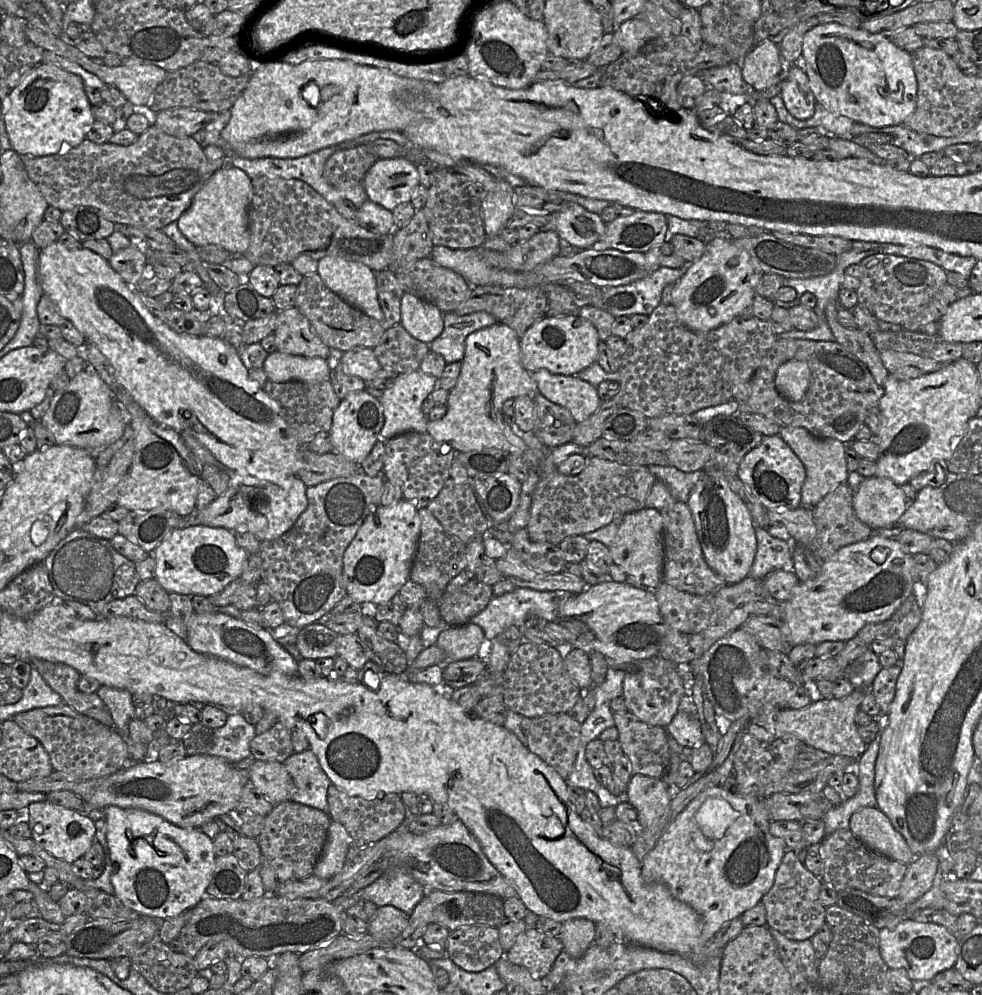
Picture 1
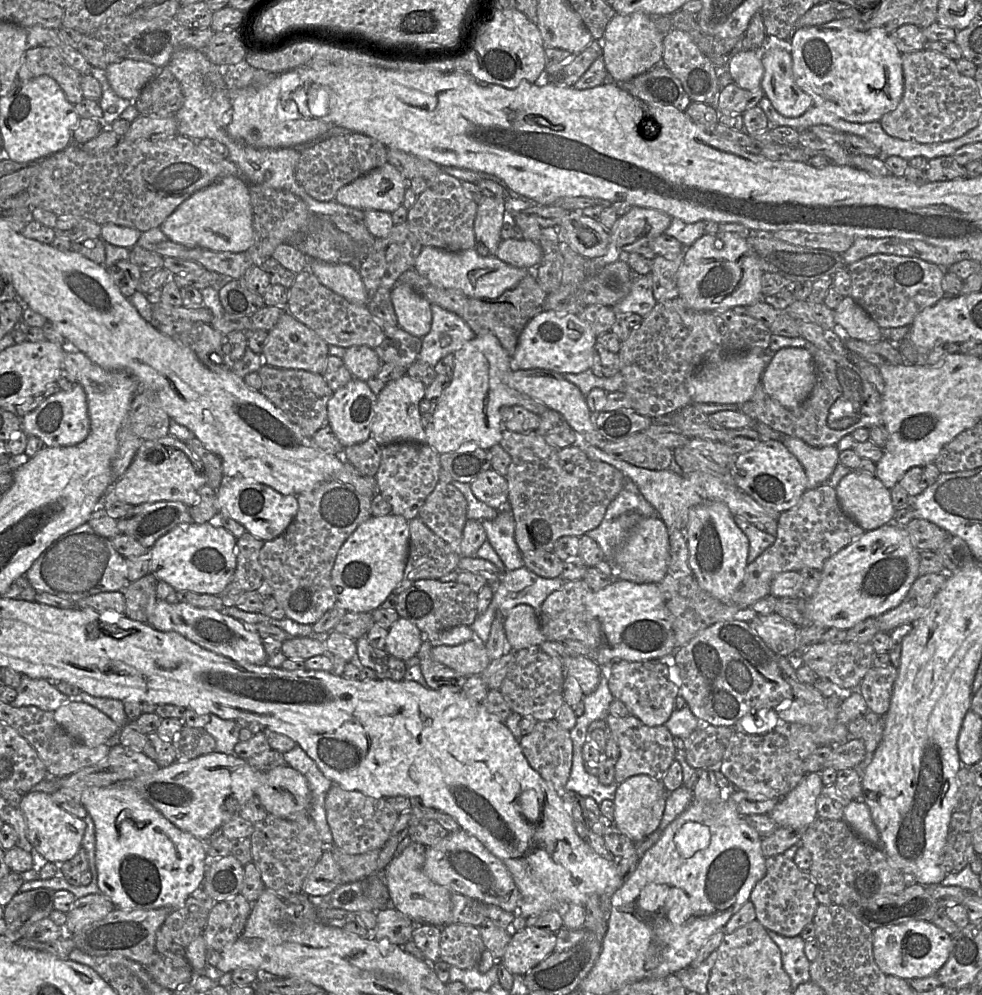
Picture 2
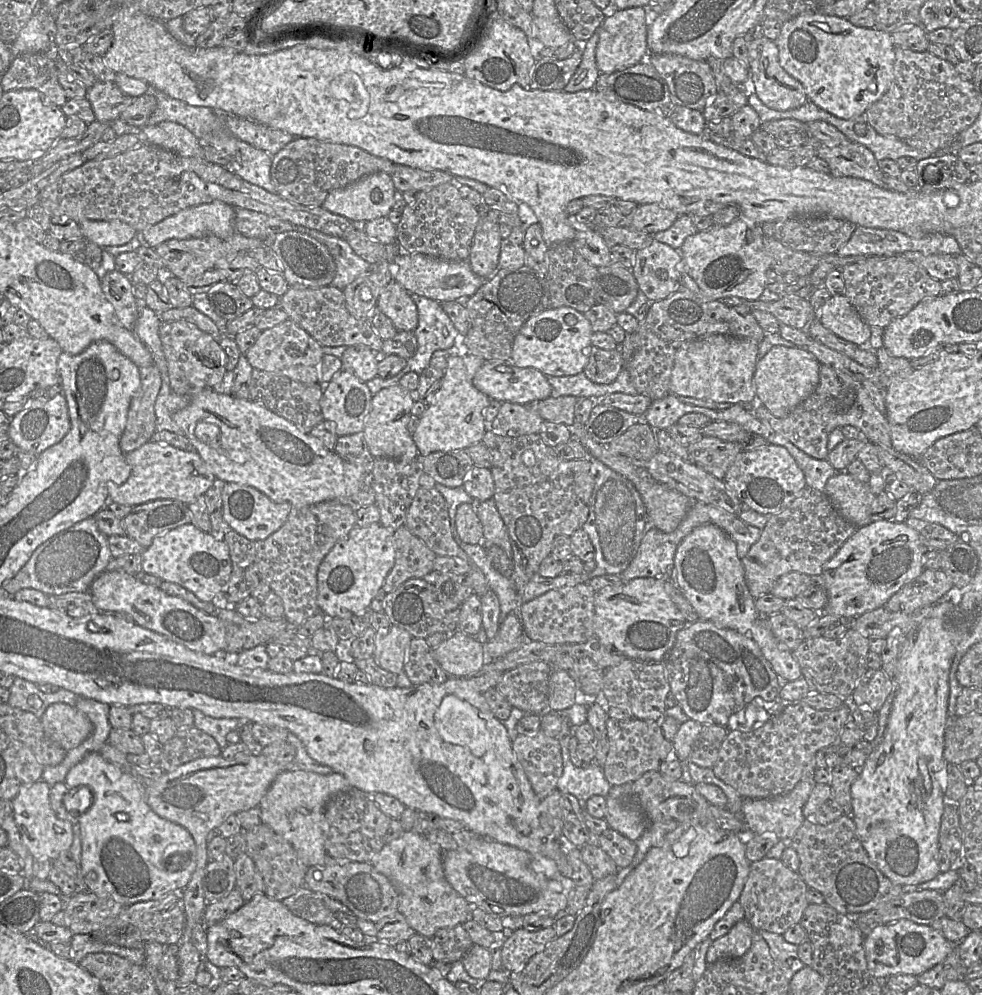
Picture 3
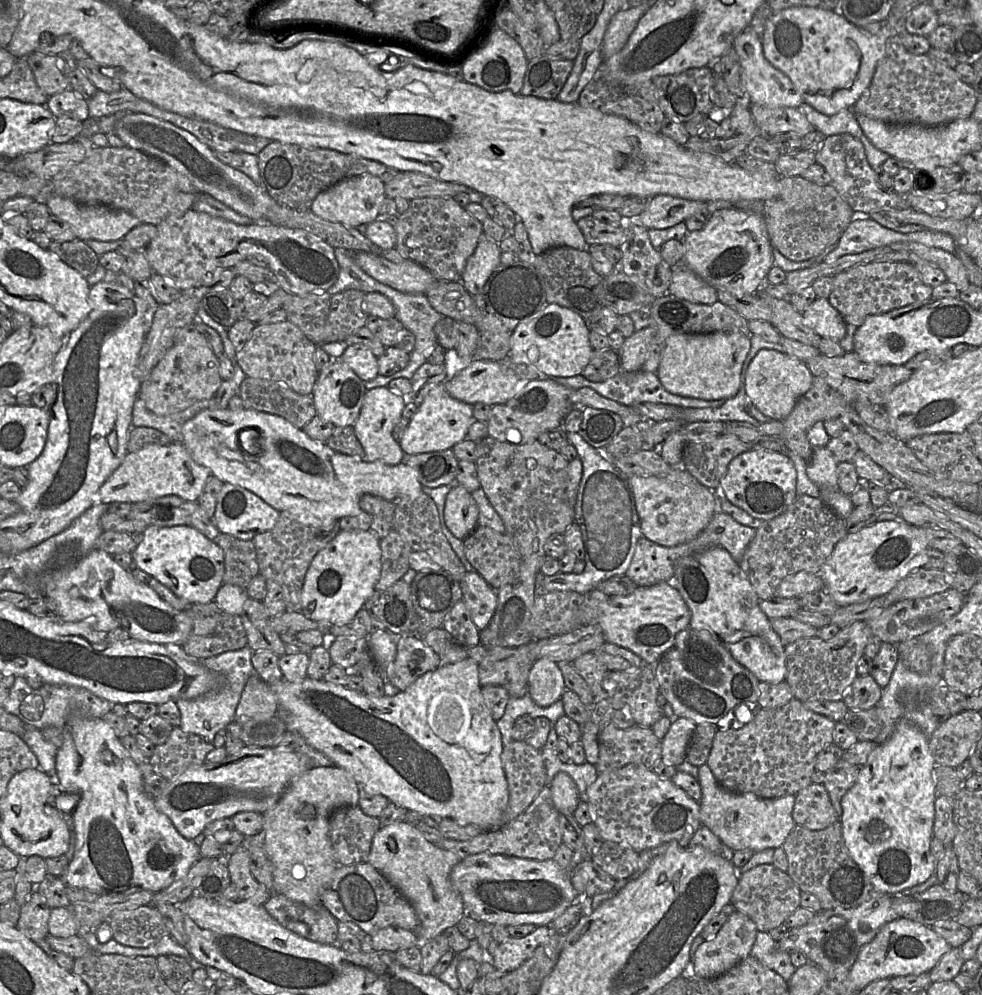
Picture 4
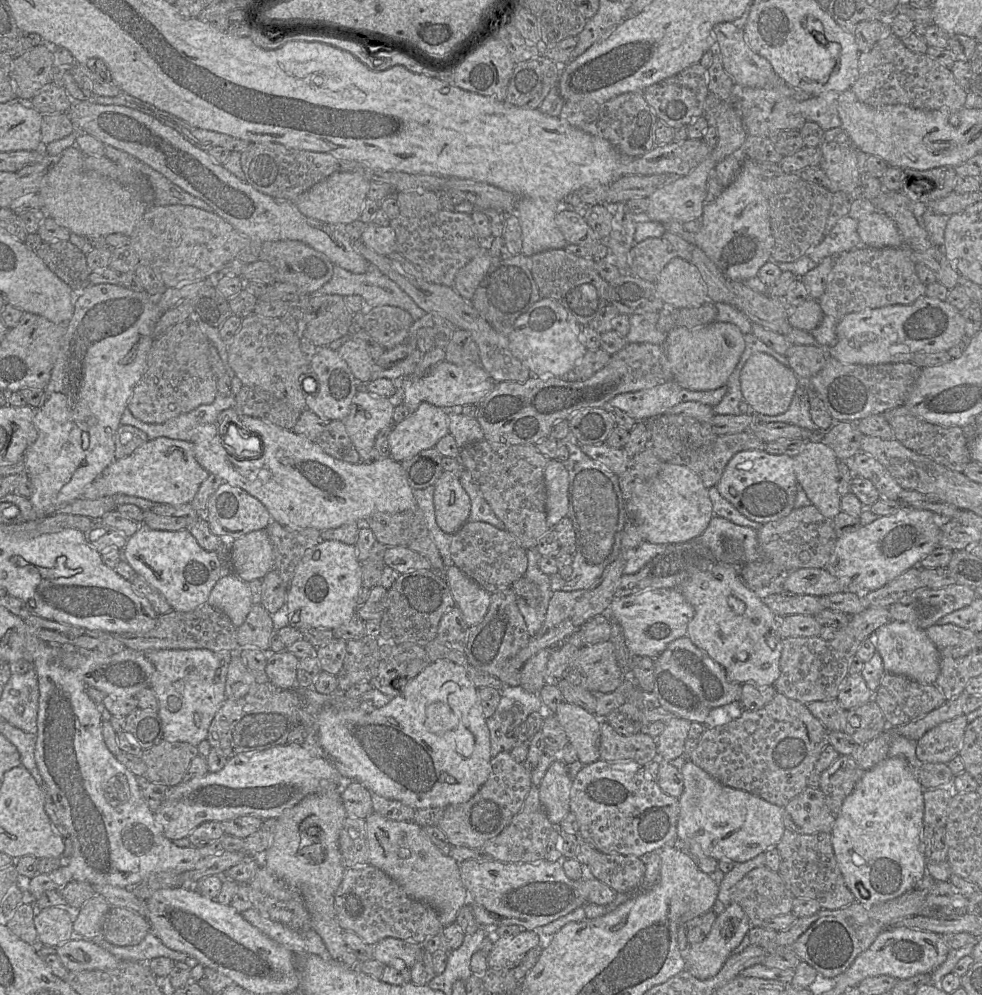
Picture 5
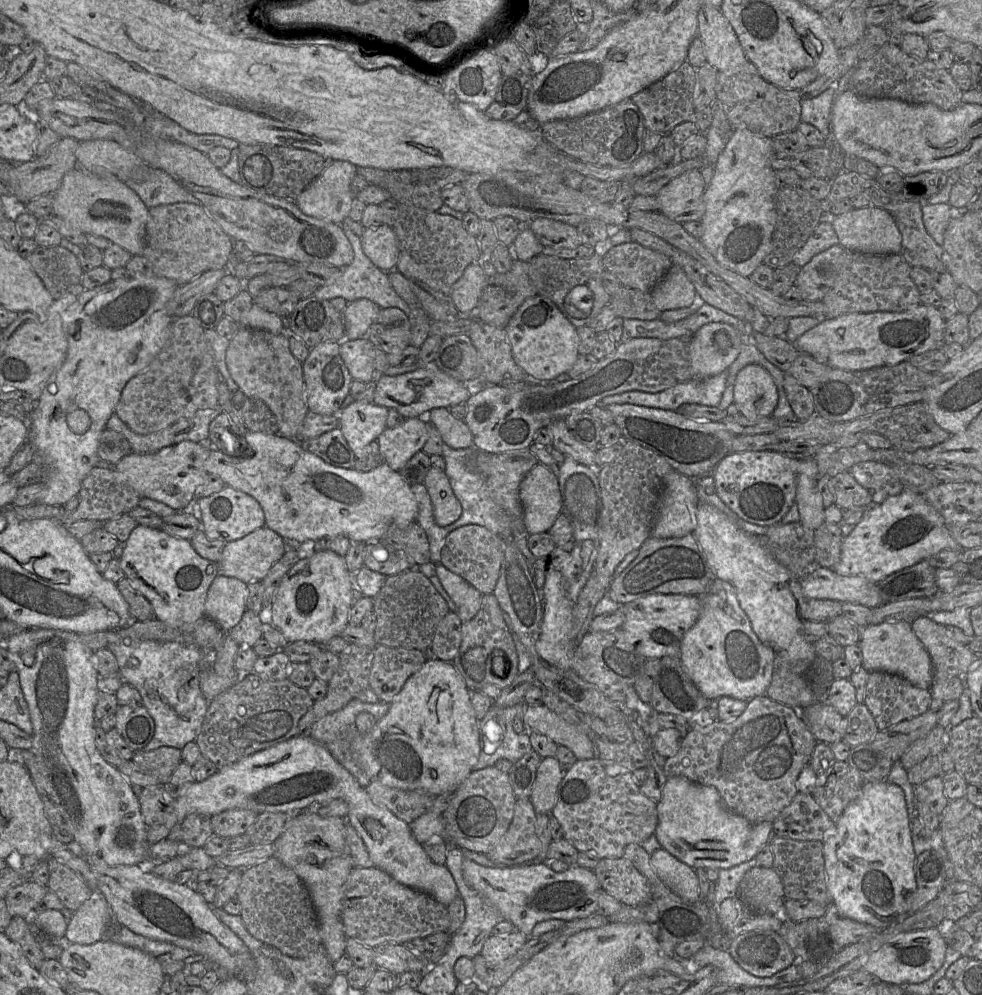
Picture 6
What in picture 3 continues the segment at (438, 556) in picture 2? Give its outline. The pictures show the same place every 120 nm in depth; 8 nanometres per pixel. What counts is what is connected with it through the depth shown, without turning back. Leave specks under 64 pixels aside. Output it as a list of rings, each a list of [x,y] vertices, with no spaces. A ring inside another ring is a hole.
[[[404,525],[394,531],[395,563],[381,591],[389,593],[411,578],[423,578],[433,571],[436,554]]]

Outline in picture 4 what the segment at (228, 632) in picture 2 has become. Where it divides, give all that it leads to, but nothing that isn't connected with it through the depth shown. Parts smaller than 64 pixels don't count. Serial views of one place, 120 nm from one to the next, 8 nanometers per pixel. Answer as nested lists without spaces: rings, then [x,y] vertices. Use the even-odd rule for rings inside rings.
[[[98,548],[74,566],[43,581],[42,594],[61,621],[78,622],[94,617],[94,629],[98,631],[110,632],[123,628],[130,638],[139,641],[181,646],[192,632],[192,620],[185,610],[173,608],[147,584],[134,580],[127,570],[114,561],[112,555]]]

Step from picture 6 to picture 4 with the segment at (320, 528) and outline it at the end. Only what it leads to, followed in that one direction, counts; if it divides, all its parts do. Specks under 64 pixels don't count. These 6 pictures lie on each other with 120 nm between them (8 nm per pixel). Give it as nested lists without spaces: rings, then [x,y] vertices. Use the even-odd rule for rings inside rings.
[[[244,407],[239,410],[225,408],[200,411],[183,424],[182,444],[196,463],[210,469],[212,476],[223,483],[238,485],[253,492],[274,509],[288,512],[304,525],[329,525],[342,517],[360,514],[362,509],[359,501],[366,493],[392,501],[396,506],[401,497],[417,498],[423,491],[416,470],[404,462],[389,465],[381,461],[366,462],[359,456],[341,454],[326,443],[311,439],[302,429],[283,417]],[[241,431],[259,436],[261,451],[258,454],[252,455],[242,450],[239,444]]]

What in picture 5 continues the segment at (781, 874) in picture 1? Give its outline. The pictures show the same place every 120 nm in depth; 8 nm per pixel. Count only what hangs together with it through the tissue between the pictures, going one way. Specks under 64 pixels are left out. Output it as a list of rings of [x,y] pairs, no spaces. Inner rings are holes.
[[[766,866],[748,872],[732,889],[731,903],[737,903],[753,927],[779,915],[791,913],[795,896],[778,872]]]

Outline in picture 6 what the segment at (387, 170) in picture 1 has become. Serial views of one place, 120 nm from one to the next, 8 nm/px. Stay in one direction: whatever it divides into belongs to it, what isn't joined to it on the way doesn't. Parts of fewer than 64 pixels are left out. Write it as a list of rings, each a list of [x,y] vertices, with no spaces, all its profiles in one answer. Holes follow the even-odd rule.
[[[334,161],[298,196],[295,204],[309,217],[341,225],[351,211],[351,184],[356,175],[355,165]]]

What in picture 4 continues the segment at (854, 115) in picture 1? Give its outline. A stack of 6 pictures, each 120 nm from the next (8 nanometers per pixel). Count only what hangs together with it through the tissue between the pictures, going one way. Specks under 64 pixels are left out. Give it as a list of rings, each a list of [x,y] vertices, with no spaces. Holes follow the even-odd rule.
[[[798,6],[784,9],[773,16],[761,41],[765,58],[791,79],[801,93],[804,103],[825,115],[833,115],[843,109],[852,109],[869,87],[877,63],[884,55],[886,41],[892,35],[899,35],[898,19],[892,13],[883,22],[881,30],[873,35],[833,10]]]

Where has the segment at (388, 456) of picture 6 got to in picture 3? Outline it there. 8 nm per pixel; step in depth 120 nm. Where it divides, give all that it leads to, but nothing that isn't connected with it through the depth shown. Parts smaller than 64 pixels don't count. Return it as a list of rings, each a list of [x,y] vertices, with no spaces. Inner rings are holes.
[[[471,354],[448,357],[441,387],[420,416],[419,424],[412,434],[420,455],[465,450],[482,441],[486,432],[483,411],[491,399],[473,385],[473,377],[485,362],[481,357]]]

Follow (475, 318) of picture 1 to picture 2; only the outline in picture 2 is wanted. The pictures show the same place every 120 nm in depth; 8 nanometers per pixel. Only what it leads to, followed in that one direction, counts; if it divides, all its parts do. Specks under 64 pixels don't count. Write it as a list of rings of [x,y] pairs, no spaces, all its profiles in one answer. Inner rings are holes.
[[[431,304],[430,331],[421,338],[422,348],[417,360],[435,366],[443,357],[454,354],[466,342],[476,337],[474,331],[459,315]]]

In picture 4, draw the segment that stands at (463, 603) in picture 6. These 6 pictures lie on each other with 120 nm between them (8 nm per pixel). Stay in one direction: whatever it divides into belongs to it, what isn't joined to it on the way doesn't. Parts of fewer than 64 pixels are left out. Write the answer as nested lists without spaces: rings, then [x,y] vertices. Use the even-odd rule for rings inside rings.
[[[467,571],[459,581],[463,598],[472,621],[481,631],[491,621],[496,606],[496,589],[490,587],[477,571]]]

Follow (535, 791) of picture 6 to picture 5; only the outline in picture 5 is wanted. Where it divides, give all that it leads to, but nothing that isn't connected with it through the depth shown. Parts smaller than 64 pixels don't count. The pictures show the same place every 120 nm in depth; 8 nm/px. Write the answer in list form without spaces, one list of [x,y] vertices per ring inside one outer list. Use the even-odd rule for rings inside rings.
[[[562,760],[554,761],[538,787],[540,801],[556,827],[570,812],[572,779],[567,774],[566,765]]]

